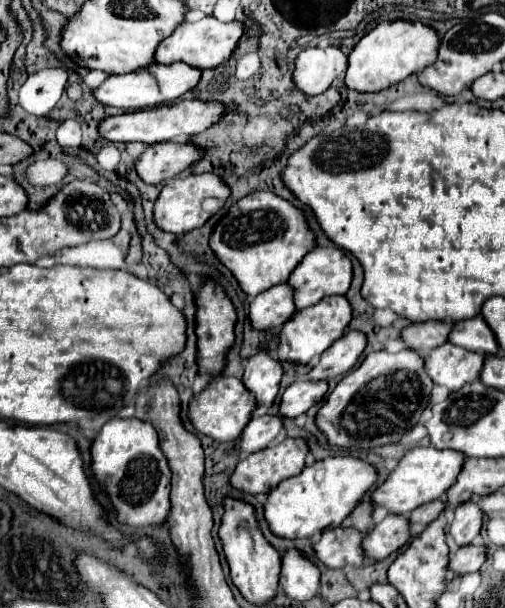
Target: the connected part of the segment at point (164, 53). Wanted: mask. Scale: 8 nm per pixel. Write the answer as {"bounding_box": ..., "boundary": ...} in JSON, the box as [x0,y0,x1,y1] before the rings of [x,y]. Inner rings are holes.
{"bounding_box":[157,17,247,69],"boundary":[[[203,17],[201,21],[185,21],[181,23],[173,35],[169,35],[159,47],[157,47],[157,63],[175,63],[183,61],[187,65],[193,65],[197,69],[215,69],[221,63],[229,61],[229,57],[235,53],[239,47],[239,41],[247,33],[245,23],[241,21],[231,21],[231,23],[221,23],[215,17]]]}

